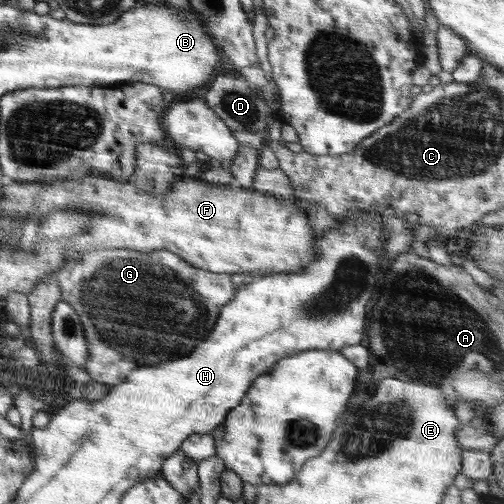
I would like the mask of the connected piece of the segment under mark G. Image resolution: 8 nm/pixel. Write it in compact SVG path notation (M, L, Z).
M70 248L66 252L66 262L60 270L56 270L54 278L58 282L62 301L74 307L84 327L90 356L82 368L92 381L102 382L110 388L124 382L136 366L140 368L166 362L170 358L182 358L186 352L190 354L194 351L212 333L222 307L234 299L237 290L230 274L214 274L195 267L168 250L138 254L128 248L102 248L92 250L90 254L74 254Z

